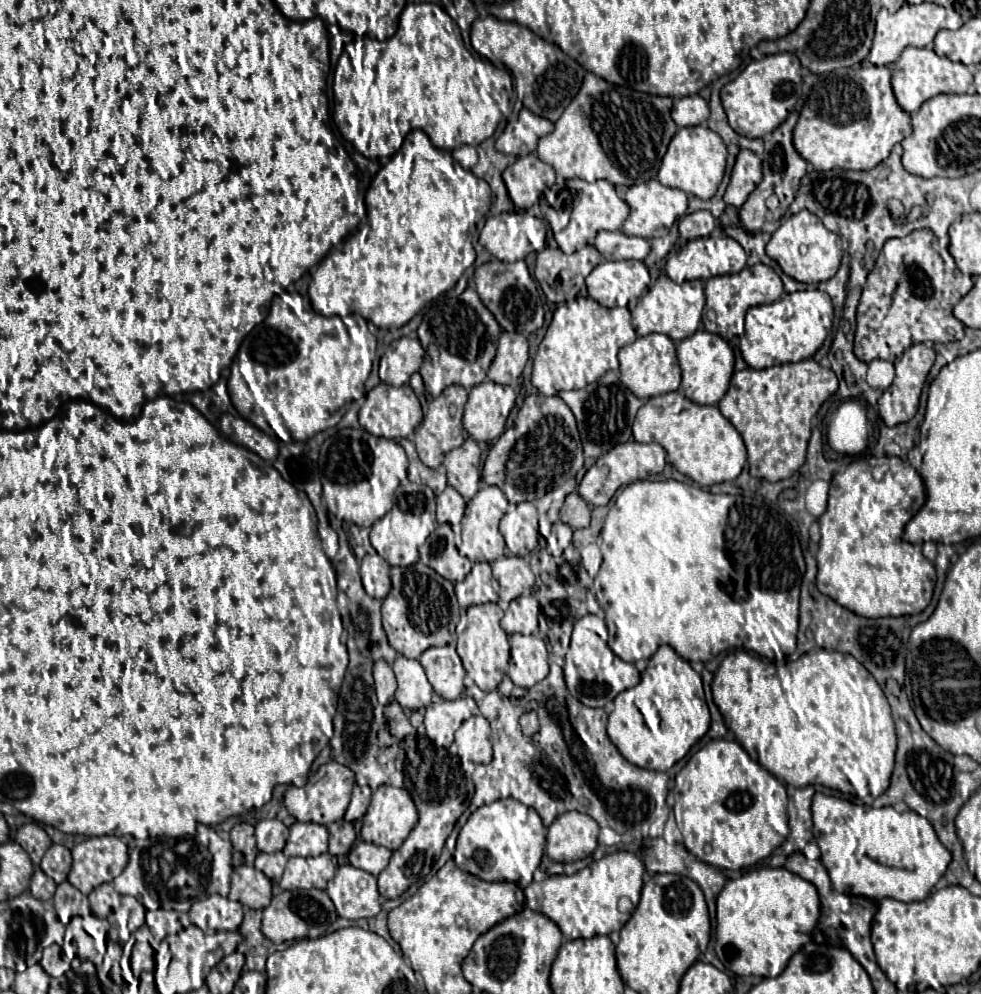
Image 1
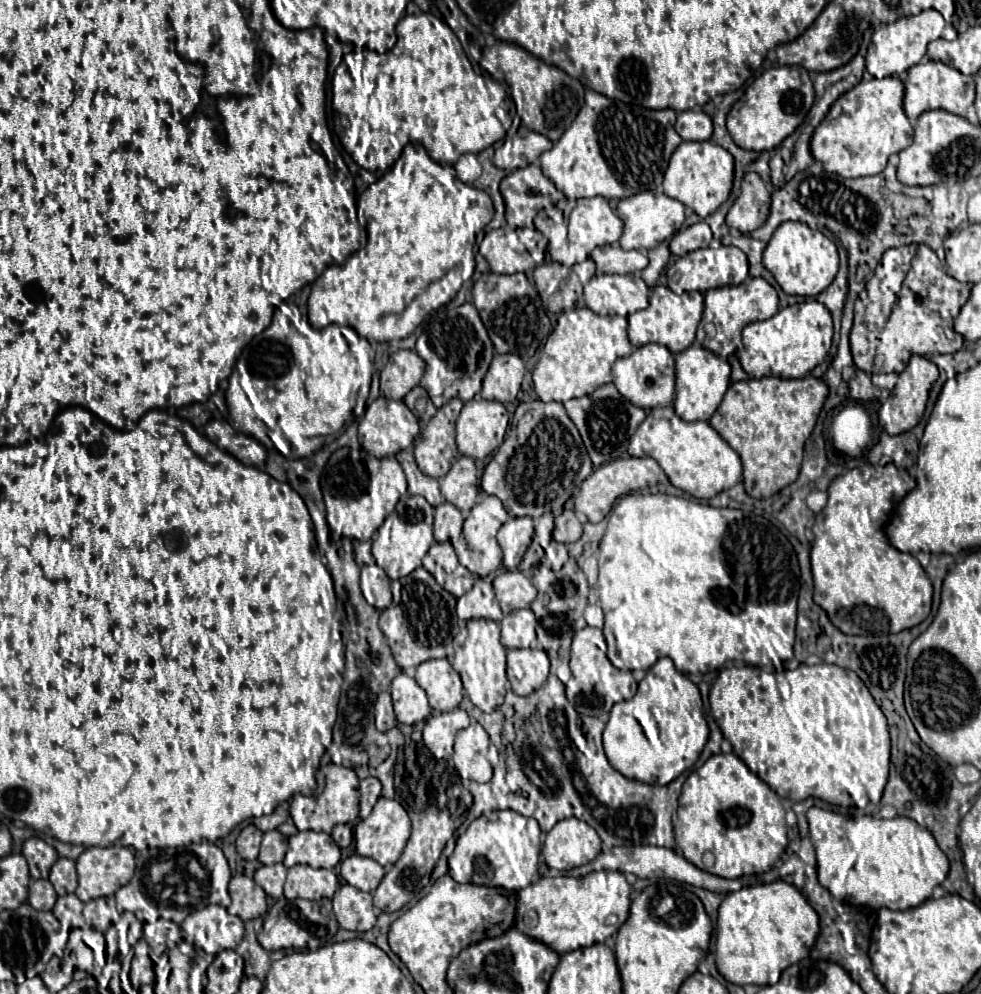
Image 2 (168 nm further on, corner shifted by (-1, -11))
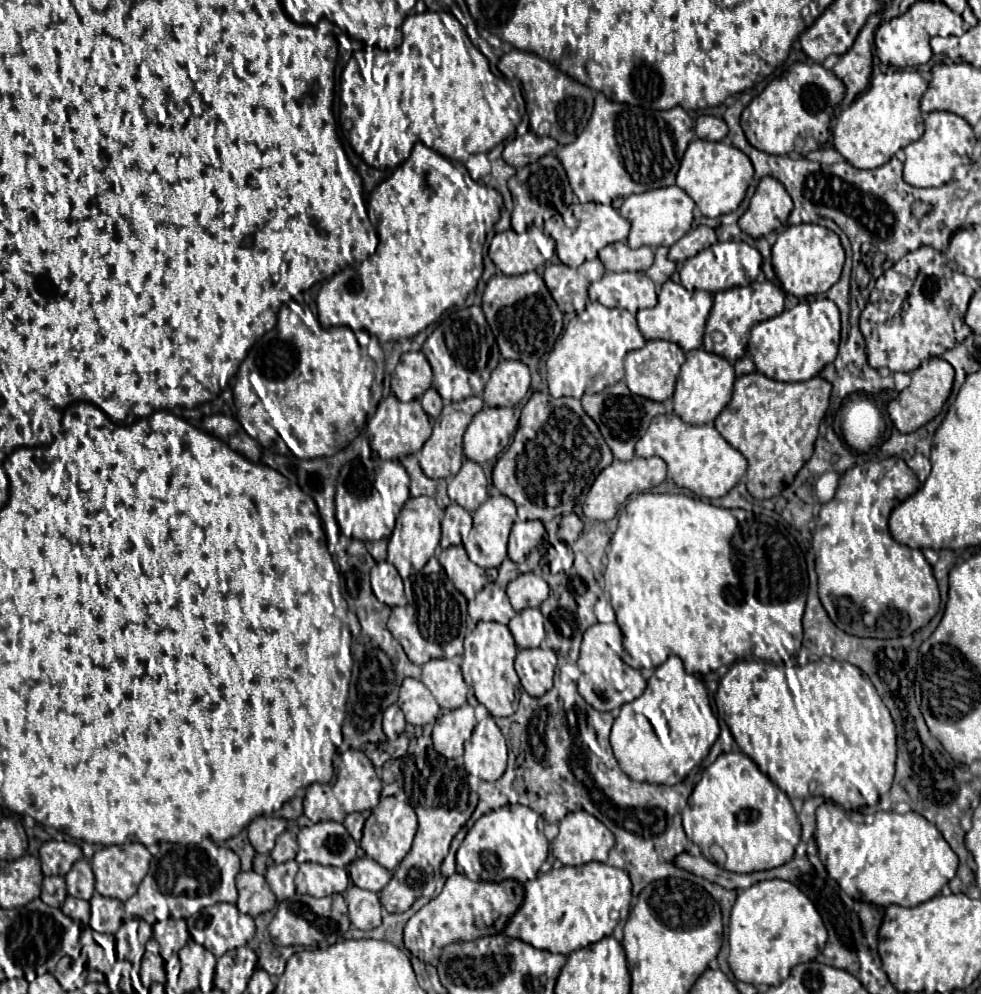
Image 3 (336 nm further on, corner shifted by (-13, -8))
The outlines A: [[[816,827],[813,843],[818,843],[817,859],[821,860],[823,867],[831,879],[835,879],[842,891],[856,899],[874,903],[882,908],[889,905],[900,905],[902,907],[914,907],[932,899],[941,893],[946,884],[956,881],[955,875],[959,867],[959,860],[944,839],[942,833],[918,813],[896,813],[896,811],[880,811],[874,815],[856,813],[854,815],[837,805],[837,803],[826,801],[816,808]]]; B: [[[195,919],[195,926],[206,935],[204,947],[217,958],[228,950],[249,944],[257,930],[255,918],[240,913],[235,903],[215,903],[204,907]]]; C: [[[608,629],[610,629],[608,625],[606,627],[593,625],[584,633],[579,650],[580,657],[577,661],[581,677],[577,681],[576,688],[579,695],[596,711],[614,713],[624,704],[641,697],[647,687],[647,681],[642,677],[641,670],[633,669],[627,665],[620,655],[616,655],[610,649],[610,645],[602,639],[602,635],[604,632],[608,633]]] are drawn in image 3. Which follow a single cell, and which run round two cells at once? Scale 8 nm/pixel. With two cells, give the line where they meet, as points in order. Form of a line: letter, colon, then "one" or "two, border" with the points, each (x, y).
A: one
B: one
C: one

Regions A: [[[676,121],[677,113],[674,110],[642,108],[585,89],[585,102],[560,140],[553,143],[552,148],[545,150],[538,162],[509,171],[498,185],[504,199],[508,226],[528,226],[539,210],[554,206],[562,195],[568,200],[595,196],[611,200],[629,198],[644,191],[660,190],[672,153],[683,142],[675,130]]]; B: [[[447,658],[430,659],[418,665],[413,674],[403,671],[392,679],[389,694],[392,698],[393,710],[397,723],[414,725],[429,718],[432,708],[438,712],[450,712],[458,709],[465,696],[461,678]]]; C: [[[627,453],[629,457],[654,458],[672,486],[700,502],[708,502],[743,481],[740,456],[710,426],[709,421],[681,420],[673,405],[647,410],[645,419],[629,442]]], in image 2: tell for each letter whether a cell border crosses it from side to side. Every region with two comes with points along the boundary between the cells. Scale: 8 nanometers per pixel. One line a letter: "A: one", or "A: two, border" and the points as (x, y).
A: two, border (538, 161), (543, 173), (563, 194)
B: two, border (412, 674), (413, 679), (426, 694), (428, 705), (431, 708)
C: one

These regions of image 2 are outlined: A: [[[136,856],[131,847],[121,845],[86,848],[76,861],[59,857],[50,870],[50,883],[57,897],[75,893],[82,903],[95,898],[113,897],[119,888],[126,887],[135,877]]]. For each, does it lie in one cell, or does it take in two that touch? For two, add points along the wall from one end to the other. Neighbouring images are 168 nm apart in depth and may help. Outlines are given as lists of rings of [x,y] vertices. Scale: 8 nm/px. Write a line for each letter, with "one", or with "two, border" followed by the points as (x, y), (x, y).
A: two, border (75, 861), (77, 876), (75, 892)

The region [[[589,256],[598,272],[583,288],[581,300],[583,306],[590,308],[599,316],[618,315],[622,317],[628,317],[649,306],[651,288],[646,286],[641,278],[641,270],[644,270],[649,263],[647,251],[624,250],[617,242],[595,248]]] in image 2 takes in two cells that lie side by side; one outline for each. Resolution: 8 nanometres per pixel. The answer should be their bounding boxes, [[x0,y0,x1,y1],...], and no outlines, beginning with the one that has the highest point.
[[589,242,649,274],[582,273,651,317]]

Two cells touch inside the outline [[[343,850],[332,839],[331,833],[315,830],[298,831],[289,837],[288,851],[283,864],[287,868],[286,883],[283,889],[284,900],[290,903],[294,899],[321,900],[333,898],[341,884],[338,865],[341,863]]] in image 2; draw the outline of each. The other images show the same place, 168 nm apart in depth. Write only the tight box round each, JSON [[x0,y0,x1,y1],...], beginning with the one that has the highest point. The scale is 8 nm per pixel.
[[283,830,343,870],[283,864,341,900]]

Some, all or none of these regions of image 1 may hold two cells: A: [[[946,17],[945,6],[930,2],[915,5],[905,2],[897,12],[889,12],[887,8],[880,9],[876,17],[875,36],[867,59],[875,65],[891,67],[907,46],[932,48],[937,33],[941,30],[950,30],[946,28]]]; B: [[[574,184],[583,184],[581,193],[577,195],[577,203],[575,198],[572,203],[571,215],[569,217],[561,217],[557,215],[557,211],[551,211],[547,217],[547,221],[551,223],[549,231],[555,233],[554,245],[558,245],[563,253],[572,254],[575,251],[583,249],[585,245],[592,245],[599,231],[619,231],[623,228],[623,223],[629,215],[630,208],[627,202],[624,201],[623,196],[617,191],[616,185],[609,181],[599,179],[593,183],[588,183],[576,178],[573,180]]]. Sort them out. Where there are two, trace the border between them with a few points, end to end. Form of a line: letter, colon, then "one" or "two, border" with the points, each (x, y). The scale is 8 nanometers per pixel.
A: one
B: one

